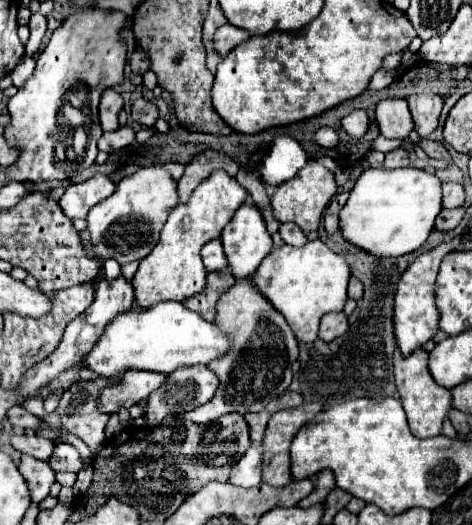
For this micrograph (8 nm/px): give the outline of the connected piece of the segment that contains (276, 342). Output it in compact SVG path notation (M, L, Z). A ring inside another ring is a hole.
M237 280L237 284L219 298L215 324L223 334L229 334L233 346L229 348L229 354L223 354L207 364L209 370L213 370L219 378L217 394L207 404L197 407L197 410L183 414L185 420L193 420L197 424L213 422L213 418L229 412L247 414L263 410L271 400L287 392L293 378L291 366L299 356L293 330L249 280Z

